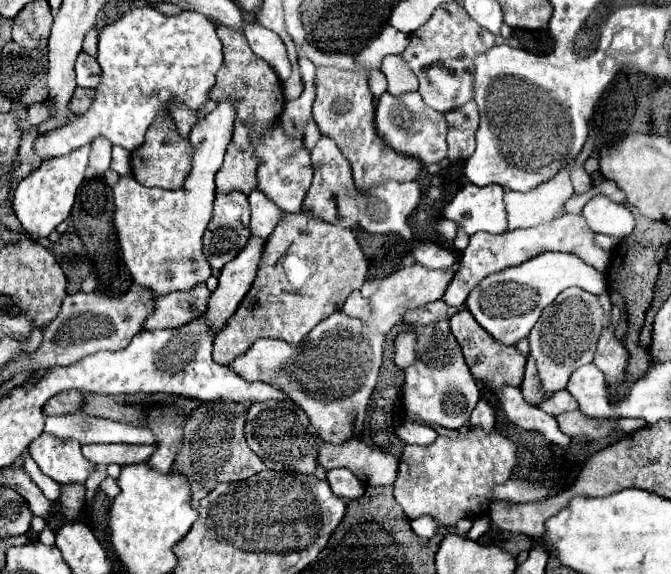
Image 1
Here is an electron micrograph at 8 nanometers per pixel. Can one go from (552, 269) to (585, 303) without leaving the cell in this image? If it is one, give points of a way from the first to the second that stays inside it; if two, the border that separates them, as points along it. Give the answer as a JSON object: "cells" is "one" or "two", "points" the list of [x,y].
{"cells":"two","points":[[528,338],[544,309],[548,308],[549,304],[552,304],[557,299],[557,296],[567,288],[579,287],[599,297]]}

